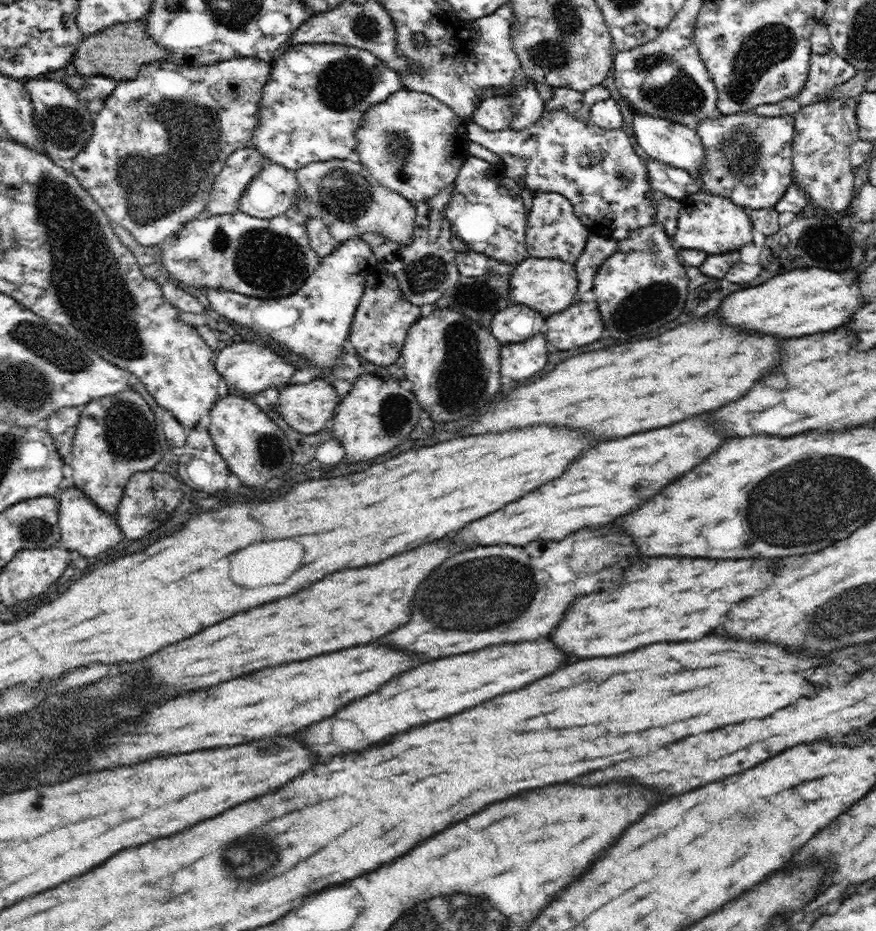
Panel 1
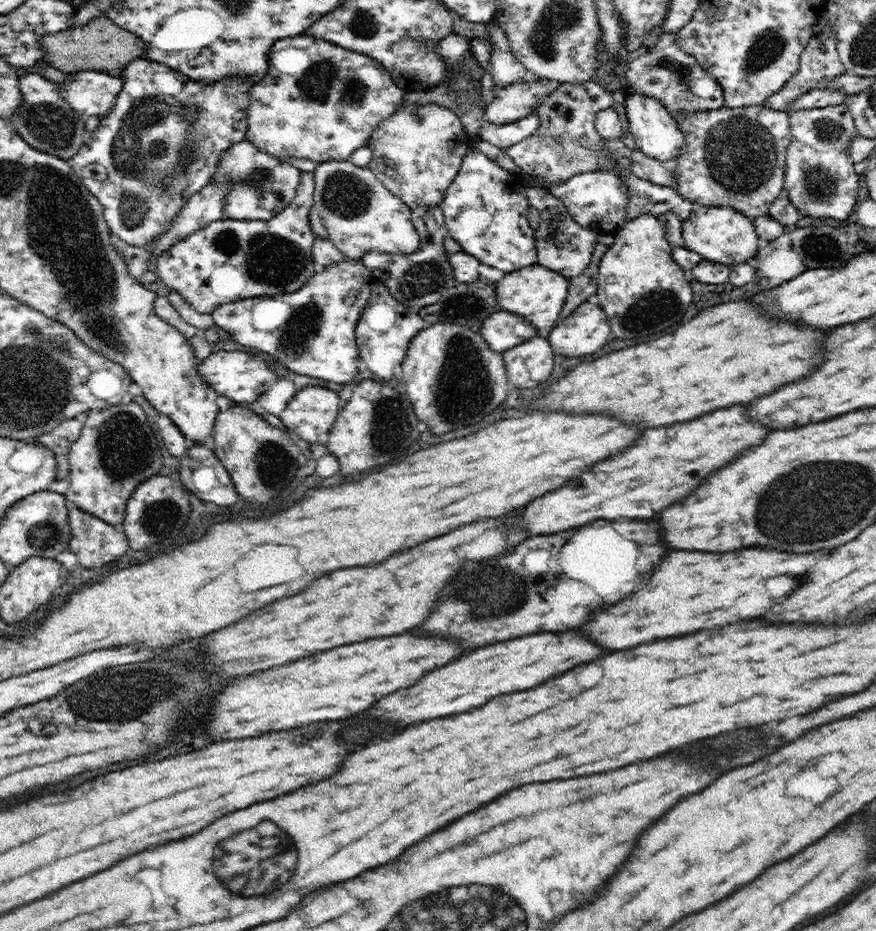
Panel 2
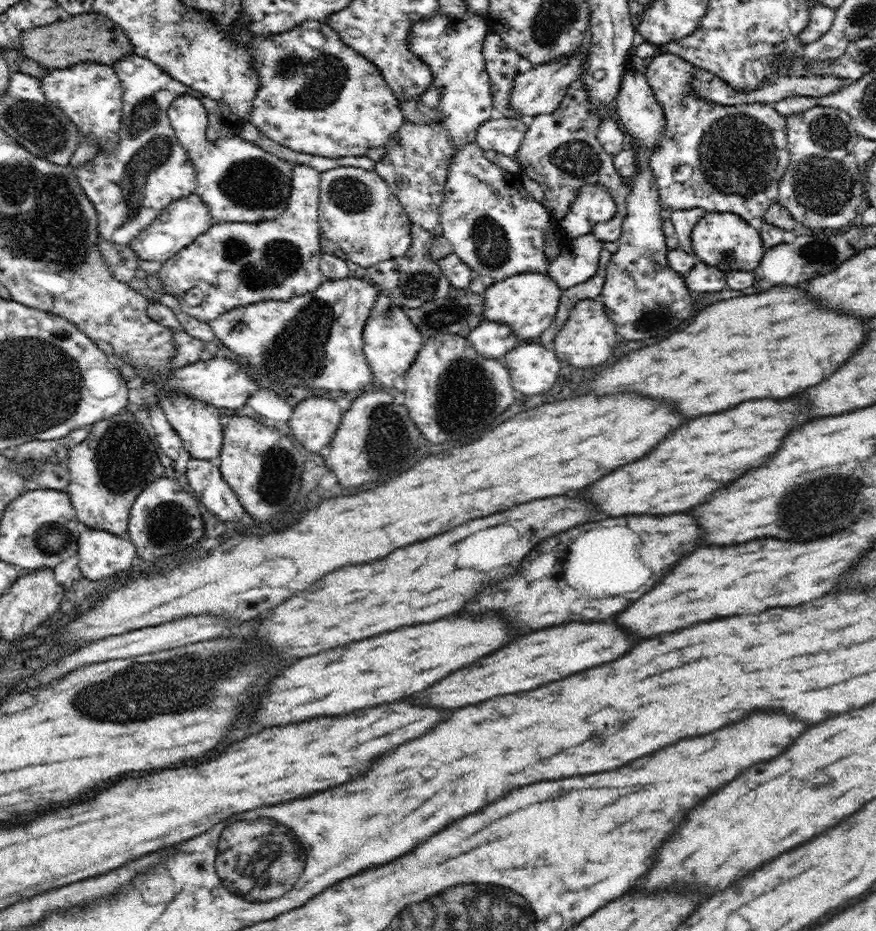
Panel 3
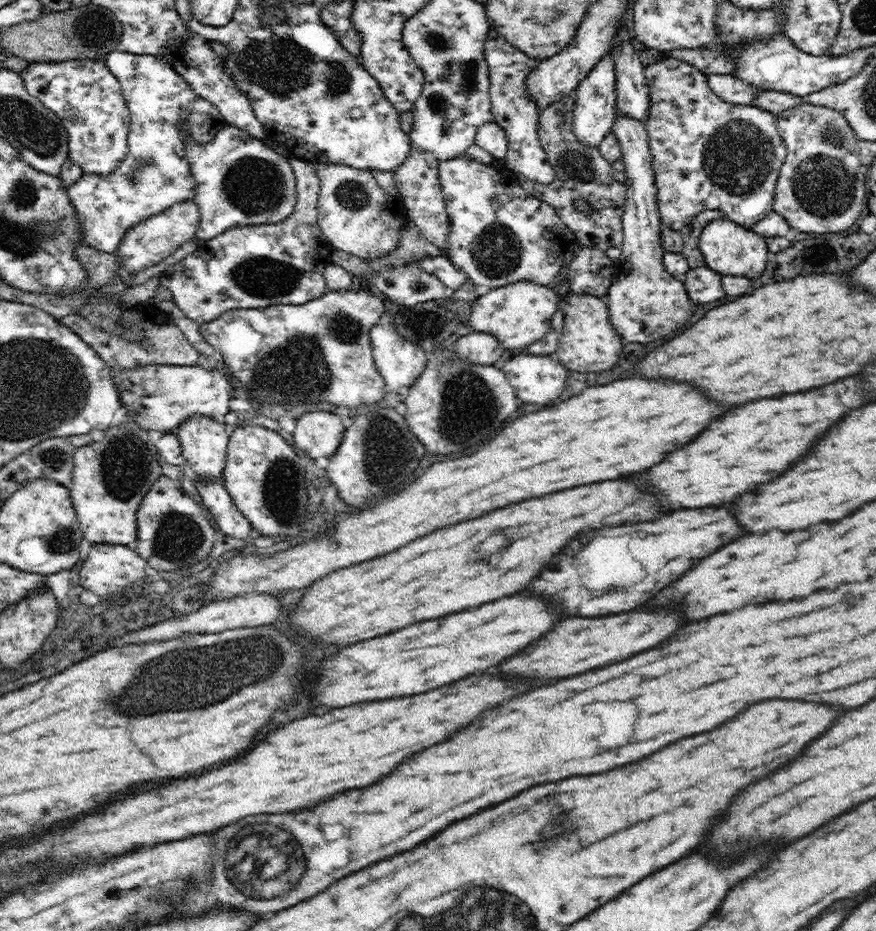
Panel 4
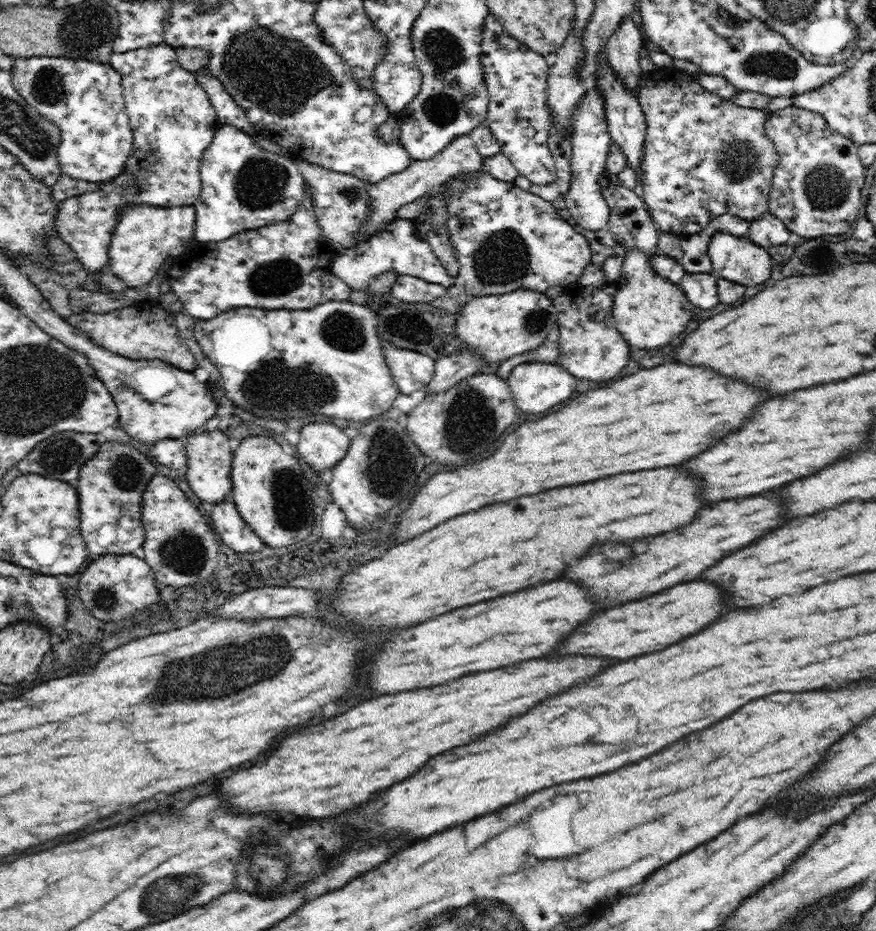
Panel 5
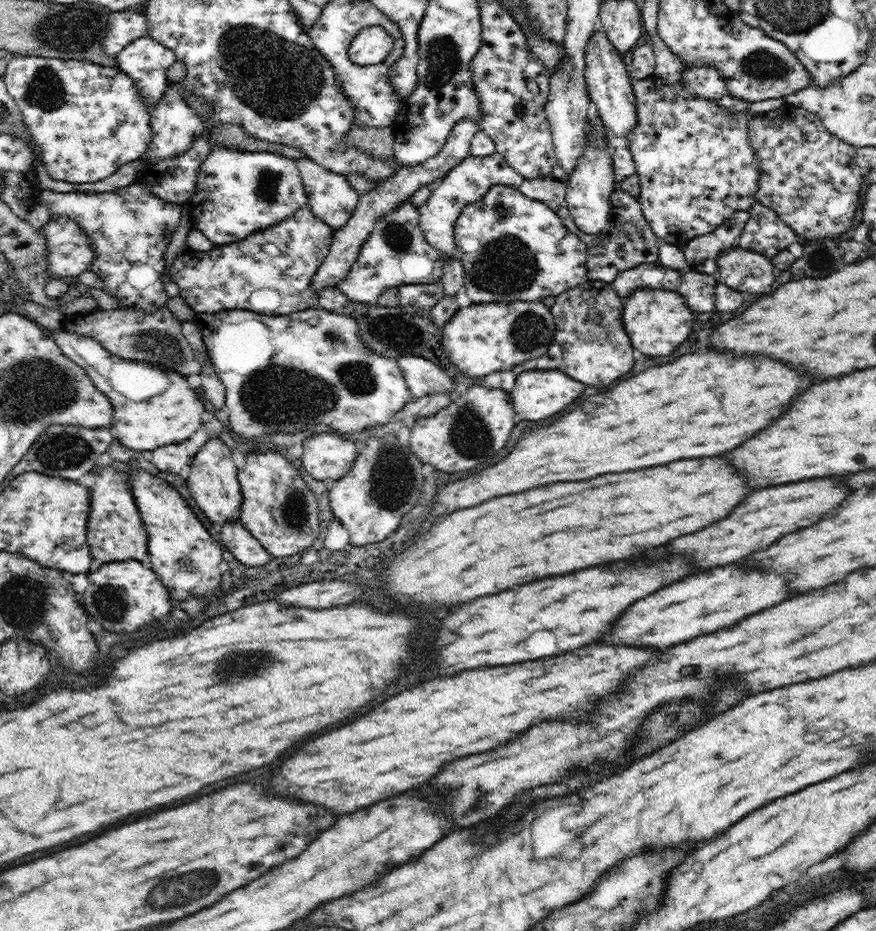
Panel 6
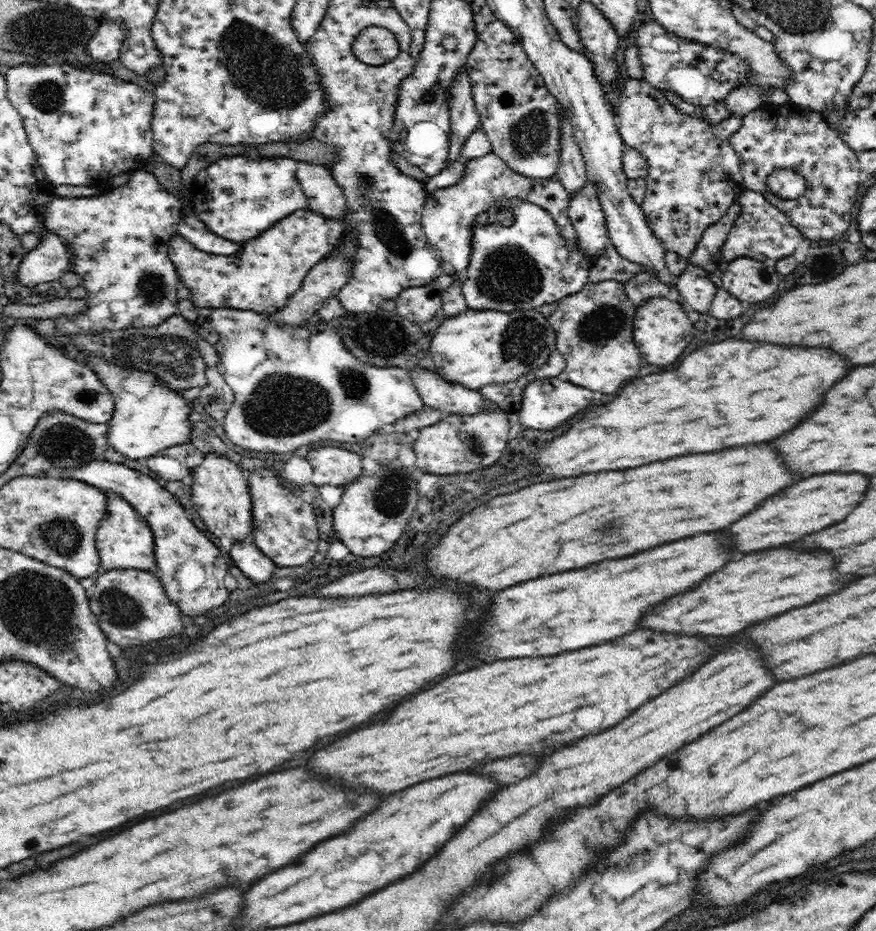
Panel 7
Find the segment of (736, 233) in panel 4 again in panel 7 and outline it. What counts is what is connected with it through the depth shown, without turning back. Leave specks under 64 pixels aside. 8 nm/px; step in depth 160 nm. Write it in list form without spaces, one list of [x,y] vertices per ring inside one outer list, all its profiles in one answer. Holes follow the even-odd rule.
[[[740,256],[730,261],[722,274],[722,288],[742,302],[762,302],[780,282],[774,263]]]

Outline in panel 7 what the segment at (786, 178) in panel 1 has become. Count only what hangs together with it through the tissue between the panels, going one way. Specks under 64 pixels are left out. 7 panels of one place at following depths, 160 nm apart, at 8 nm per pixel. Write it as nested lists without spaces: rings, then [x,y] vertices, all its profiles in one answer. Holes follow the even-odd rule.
[[[629,77],[623,87],[614,111],[623,143],[638,149],[648,162],[646,192],[641,204],[648,227],[666,250],[688,259],[706,228],[718,222],[745,189],[740,155],[730,146],[728,138],[722,140],[710,131],[716,124],[710,124],[709,120],[703,117],[701,108],[697,108],[693,115],[680,113],[660,89],[652,88],[644,79]]]

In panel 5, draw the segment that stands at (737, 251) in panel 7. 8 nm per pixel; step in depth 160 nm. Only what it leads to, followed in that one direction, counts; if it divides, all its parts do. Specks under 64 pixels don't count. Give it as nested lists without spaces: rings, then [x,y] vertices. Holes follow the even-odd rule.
[[[768,210],[751,222],[747,236],[758,246],[771,251],[778,244],[786,244],[790,233],[786,225]]]

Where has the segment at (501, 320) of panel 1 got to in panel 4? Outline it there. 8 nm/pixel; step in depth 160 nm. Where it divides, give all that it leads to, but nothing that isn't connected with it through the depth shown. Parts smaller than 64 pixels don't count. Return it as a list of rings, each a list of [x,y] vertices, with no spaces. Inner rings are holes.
[[[471,331],[462,340],[458,340],[454,352],[456,361],[466,361],[466,363],[482,364],[482,366],[496,365],[505,348],[501,346],[498,339],[493,334],[485,332]]]

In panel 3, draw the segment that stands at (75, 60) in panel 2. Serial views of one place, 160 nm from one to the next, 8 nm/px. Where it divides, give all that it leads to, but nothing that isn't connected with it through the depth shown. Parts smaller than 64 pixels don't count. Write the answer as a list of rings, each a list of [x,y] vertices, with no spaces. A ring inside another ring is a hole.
[[[96,12],[74,15],[69,20],[58,20],[54,24],[24,30],[20,33],[21,52],[24,58],[32,59],[46,69],[72,67],[76,63],[92,61],[113,65],[123,56],[133,52],[133,46],[124,29],[108,16]]]

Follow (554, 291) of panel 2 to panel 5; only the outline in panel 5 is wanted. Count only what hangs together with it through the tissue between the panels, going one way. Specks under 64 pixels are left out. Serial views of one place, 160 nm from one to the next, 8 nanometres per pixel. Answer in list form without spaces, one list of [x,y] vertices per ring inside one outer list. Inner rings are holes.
[[[520,288],[508,294],[472,297],[457,314],[455,329],[463,346],[480,354],[487,364],[504,363],[544,344],[550,328],[557,322],[557,314],[552,299],[544,293]]]

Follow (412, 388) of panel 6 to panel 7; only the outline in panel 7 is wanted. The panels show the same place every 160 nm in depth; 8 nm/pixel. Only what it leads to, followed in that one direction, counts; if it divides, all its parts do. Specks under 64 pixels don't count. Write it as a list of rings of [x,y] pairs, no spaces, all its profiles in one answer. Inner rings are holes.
[[[417,369],[408,370],[408,375],[412,379],[420,398],[427,407],[439,408],[446,415],[452,414],[476,414],[486,408],[490,408],[491,400],[485,399],[480,391],[472,390],[456,383],[448,383],[434,370]]]

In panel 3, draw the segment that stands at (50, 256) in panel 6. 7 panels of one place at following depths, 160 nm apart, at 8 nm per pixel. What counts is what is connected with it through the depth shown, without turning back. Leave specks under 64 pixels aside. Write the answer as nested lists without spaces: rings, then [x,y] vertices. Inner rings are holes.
[[[134,52],[117,60],[113,64],[113,67],[123,86],[122,115],[120,118],[120,132],[118,132],[120,140],[118,140],[118,146],[114,148],[114,153],[108,153],[108,150],[105,150],[104,153],[98,152],[94,159],[75,167],[75,173],[85,195],[95,206],[101,238],[120,245],[130,245],[131,240],[134,240],[140,232],[148,228],[148,225],[157,216],[160,216],[160,213],[171,202],[194,194],[196,190],[197,174],[194,165],[188,159],[188,150],[178,142],[169,116],[167,115],[172,101],[182,95],[190,95],[201,100],[209,115],[207,138],[213,143],[219,139],[238,135],[241,126],[244,126],[245,122],[237,118],[225,102],[212,100],[201,92],[190,88],[188,85],[182,84],[179,80],[172,78],[158,64],[147,58],[138,56]]]

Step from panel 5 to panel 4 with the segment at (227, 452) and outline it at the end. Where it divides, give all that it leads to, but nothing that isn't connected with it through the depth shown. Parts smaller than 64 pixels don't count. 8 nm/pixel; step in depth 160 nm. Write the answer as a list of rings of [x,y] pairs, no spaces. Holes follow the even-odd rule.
[[[194,414],[186,418],[175,431],[181,444],[182,458],[193,468],[197,480],[217,480],[223,482],[223,470],[226,462],[229,436],[225,424],[216,422],[212,416]]]

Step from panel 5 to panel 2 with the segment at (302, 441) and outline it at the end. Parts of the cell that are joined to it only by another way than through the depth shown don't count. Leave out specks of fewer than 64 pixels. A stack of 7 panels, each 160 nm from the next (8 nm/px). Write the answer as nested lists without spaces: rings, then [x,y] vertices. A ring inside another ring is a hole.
[[[306,386],[288,402],[280,418],[289,432],[316,444],[321,434],[331,432],[341,408],[336,392],[320,386]]]

